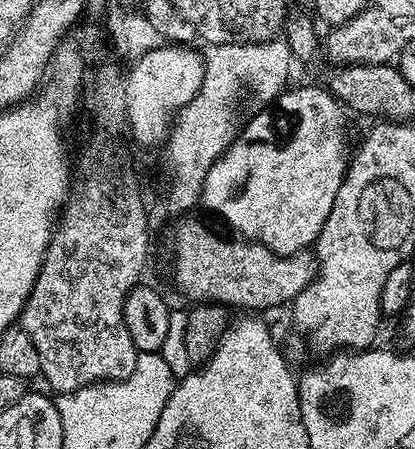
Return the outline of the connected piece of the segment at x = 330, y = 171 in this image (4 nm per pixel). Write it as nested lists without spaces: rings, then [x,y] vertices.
[[[324,86],[318,87],[293,87],[281,92],[272,100],[266,111],[261,111],[258,115],[253,115],[249,119],[249,124],[245,128],[236,132],[232,143],[226,147],[216,161],[211,165],[205,180],[201,182],[200,206],[206,207],[209,211],[214,211],[217,215],[222,215],[235,230],[238,236],[246,240],[261,243],[262,246],[274,252],[276,255],[293,255],[297,251],[303,251],[312,248],[317,242],[319,233],[323,229],[323,221],[327,221],[327,213],[331,213],[331,205],[335,205],[335,193],[339,193],[339,185],[345,179],[345,169],[347,166],[347,151],[345,155],[345,115],[346,108],[342,102],[336,98]]]

